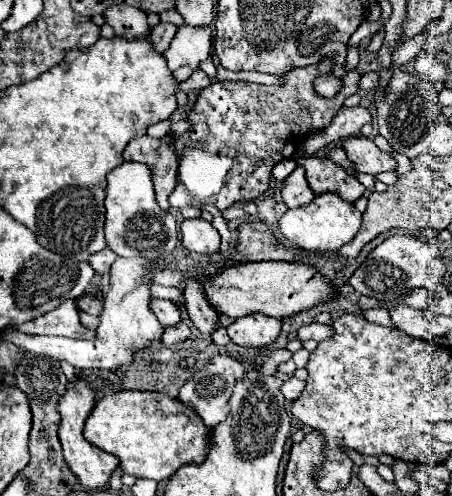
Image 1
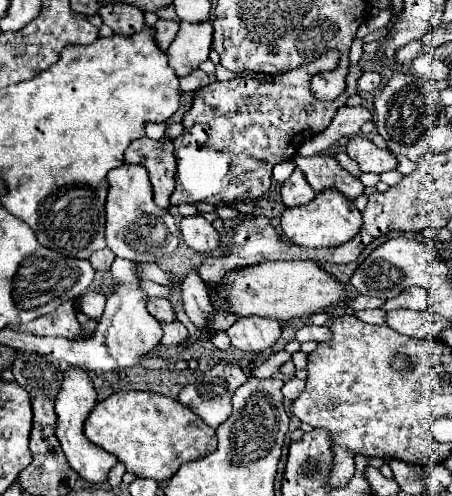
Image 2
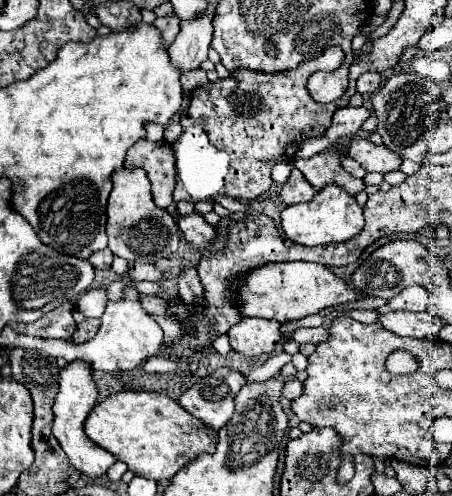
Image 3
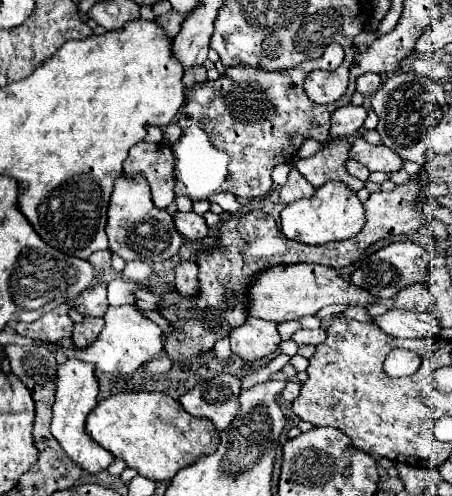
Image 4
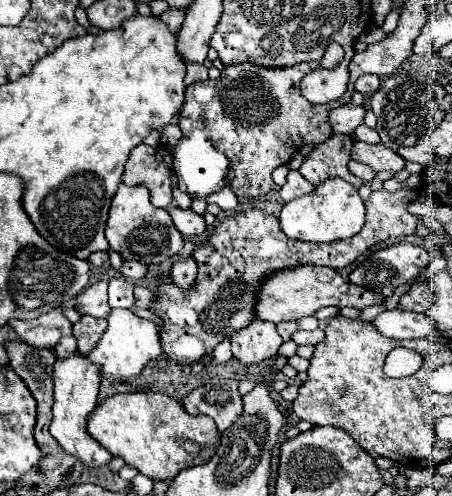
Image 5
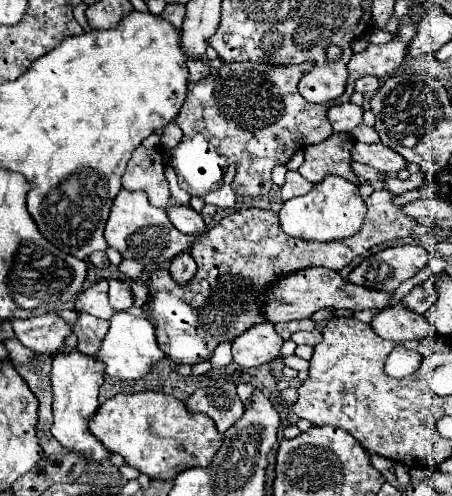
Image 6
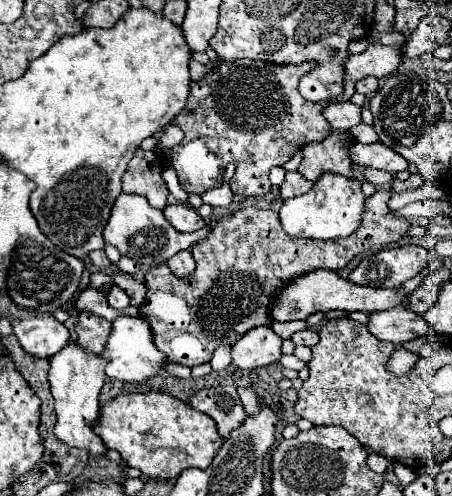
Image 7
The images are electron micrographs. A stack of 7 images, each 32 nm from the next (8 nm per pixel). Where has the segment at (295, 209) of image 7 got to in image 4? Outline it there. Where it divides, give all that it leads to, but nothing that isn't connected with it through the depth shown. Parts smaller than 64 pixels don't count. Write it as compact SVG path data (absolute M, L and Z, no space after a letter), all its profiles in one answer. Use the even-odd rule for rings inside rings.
M330 180L328 184L316 188L310 198L286 204L280 214L280 220L282 232L290 240L298 240L304 244L326 244L356 236L364 226L364 206L358 200L356 192L350 190L344 182Z

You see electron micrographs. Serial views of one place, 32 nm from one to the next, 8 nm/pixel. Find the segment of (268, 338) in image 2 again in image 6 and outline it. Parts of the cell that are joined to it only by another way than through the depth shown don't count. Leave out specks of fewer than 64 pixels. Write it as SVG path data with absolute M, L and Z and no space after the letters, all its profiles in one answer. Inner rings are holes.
M264 322L248 328L248 332L242 332L232 342L232 356L234 362L242 368L252 368L252 366L262 366L270 360L280 358L280 348L282 348L282 338L274 330L274 324Z

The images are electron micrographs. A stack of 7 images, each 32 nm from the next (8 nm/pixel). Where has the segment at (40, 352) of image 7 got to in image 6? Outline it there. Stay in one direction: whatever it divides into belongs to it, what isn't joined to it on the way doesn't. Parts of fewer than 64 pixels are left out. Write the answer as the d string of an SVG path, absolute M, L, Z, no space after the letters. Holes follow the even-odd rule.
M52 312L28 320L12 320L12 328L16 338L36 354L56 354L72 334L70 326Z

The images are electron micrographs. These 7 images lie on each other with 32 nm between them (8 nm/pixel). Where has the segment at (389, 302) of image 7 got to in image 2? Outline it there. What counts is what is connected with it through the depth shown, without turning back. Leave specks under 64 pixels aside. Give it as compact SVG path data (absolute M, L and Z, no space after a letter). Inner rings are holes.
M264 262L252 268L242 268L240 272L230 272L224 278L220 296L228 300L228 308L232 308L236 316L264 316L284 324L338 304L348 298L348 292L342 282L322 270L316 262Z

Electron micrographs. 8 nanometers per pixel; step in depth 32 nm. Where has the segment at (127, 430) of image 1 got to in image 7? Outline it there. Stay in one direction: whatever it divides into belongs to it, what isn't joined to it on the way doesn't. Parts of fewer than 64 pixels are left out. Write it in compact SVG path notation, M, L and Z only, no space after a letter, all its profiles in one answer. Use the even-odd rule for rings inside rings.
M162 392L120 394L100 412L96 434L104 444L128 460L128 466L158 480L176 480L188 468L208 468L224 442L210 416Z

